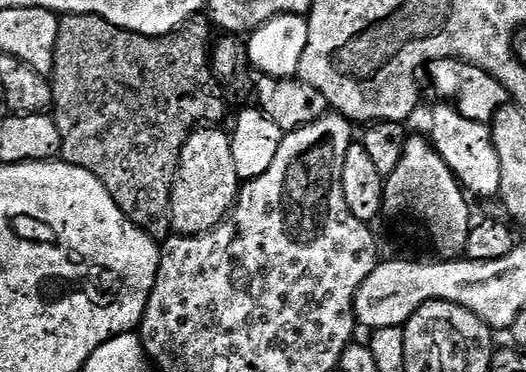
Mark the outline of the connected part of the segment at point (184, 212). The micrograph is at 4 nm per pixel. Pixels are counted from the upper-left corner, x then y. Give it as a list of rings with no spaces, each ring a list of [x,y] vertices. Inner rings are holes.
[[[197,128],[184,141],[180,169],[172,186],[171,229],[177,235],[206,234],[219,226],[236,206],[242,180],[234,168],[232,140],[220,128]]]

